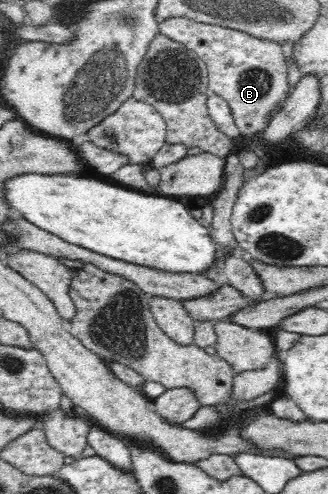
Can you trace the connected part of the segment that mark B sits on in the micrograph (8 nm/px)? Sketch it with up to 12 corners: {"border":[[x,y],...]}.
{"border":[[168,18],[240,136],[264,130],[288,92],[282,45],[243,30]]}

